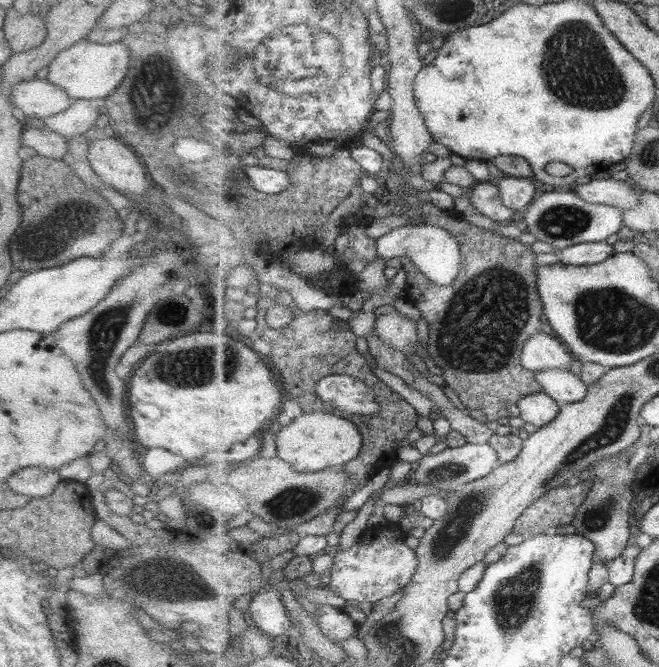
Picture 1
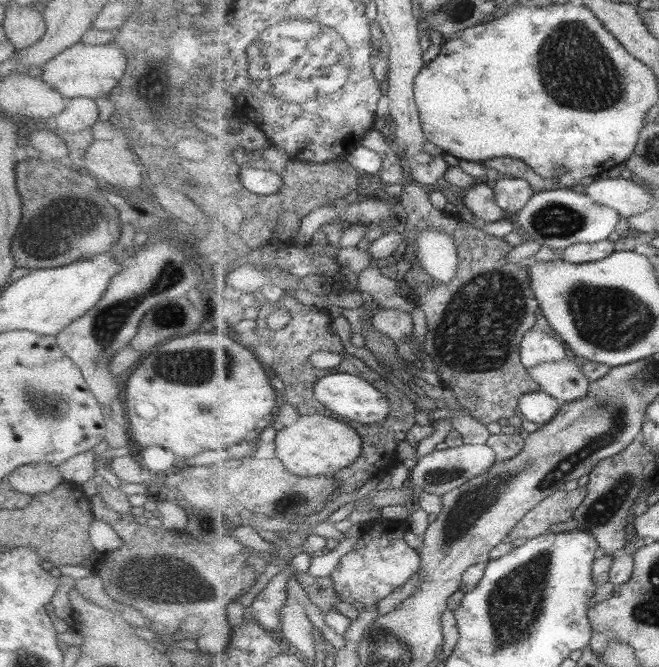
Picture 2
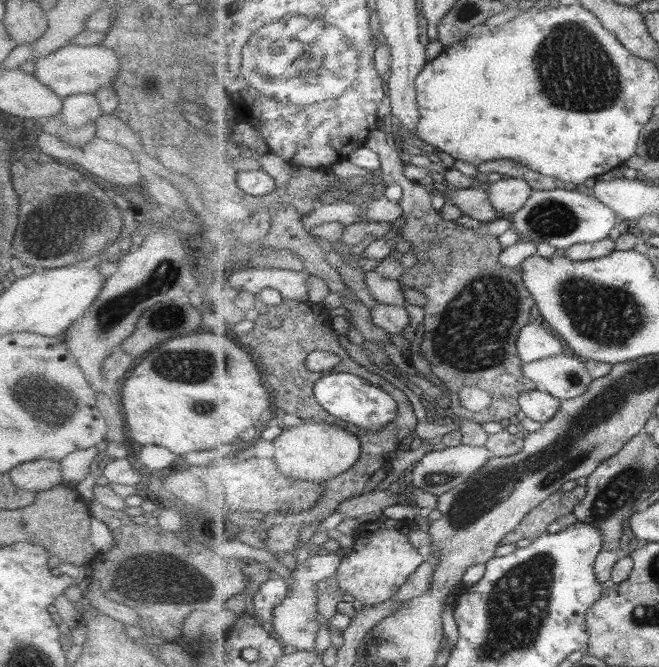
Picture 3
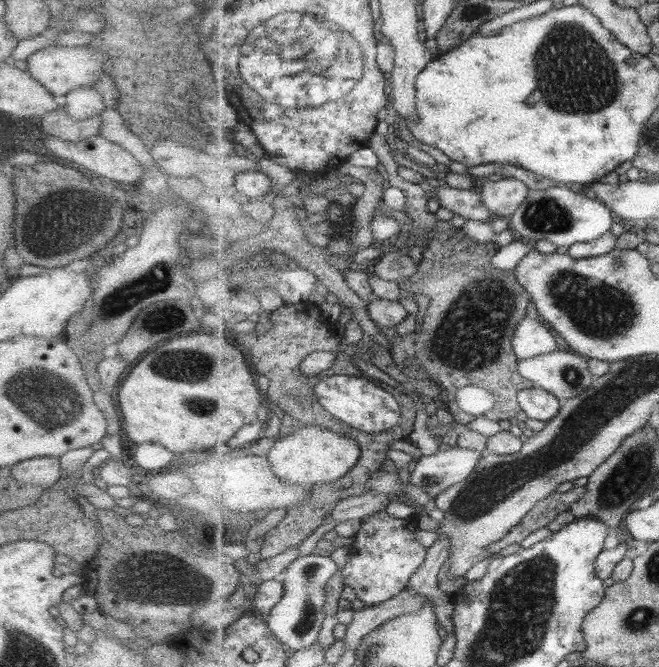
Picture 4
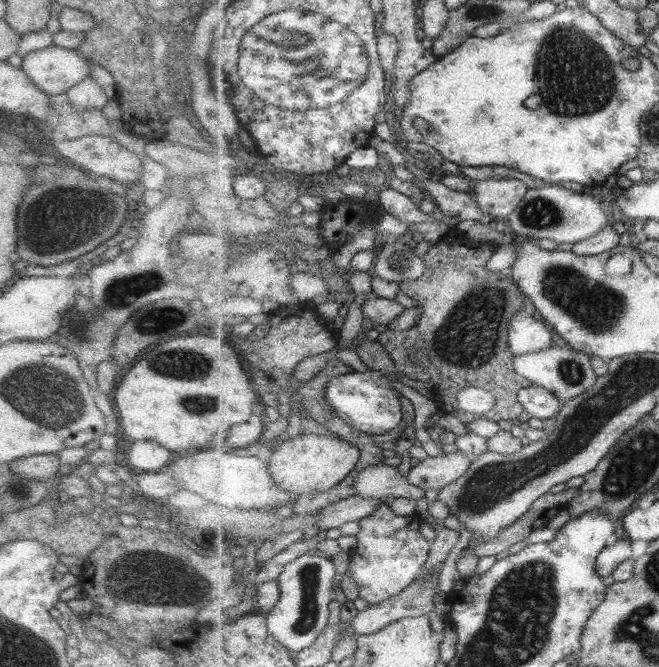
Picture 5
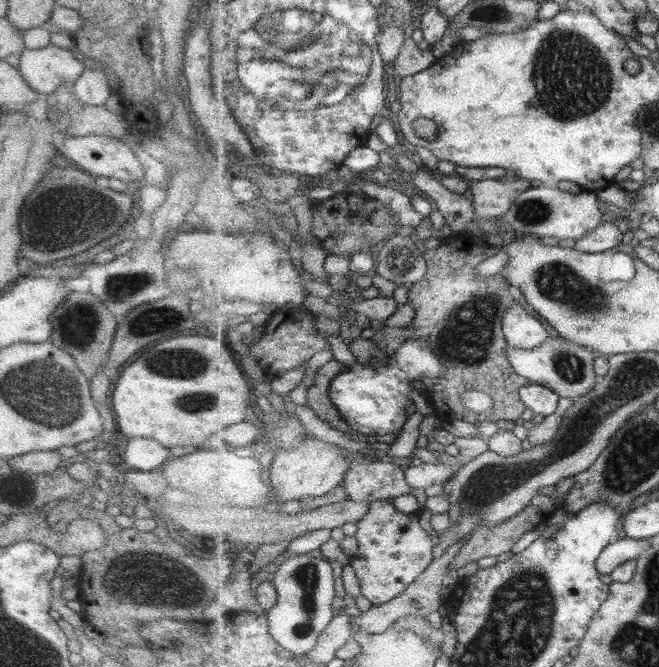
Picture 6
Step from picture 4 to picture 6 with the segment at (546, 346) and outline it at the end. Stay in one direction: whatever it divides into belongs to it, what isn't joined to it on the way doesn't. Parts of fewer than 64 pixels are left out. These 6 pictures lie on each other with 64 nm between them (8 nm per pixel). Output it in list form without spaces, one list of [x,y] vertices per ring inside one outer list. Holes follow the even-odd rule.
[[[519,302],[513,304],[511,310],[507,310],[504,330],[511,346],[525,350],[531,350],[550,338],[541,319],[531,316]]]

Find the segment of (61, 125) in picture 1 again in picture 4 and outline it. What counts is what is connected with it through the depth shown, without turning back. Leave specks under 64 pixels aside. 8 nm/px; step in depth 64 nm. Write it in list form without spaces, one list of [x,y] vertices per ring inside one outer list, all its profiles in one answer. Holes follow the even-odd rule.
[[[93,87],[73,88],[65,95],[64,110],[73,121],[98,116],[104,105],[101,95]]]

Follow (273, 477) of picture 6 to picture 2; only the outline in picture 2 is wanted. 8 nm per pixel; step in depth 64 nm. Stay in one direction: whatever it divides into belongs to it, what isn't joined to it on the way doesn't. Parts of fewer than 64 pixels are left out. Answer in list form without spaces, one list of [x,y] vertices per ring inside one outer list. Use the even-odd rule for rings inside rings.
[[[307,415],[287,427],[277,426],[275,456],[283,461],[287,471],[302,477],[337,475],[340,468],[357,462],[363,450],[362,436],[341,418]]]

